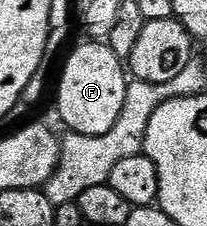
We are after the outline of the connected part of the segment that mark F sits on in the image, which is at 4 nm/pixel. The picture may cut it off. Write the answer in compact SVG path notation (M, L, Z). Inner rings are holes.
M88 40L85 43L85 46L78 47L68 59L63 59L64 71L60 74L60 87L56 90L56 106L60 109L61 120L68 125L67 129L71 133L102 136L110 132L110 128L118 124L118 116L122 116L130 78L126 73L125 63L118 56L114 56L107 44L100 40Z

